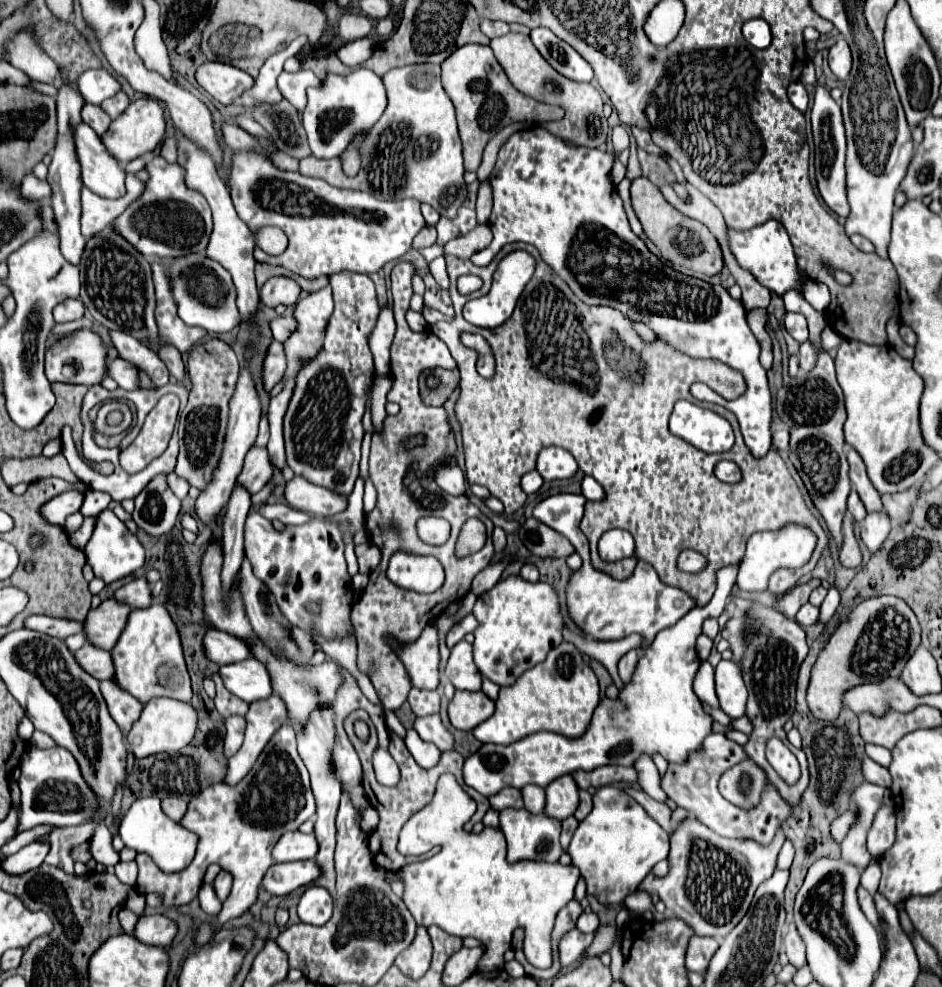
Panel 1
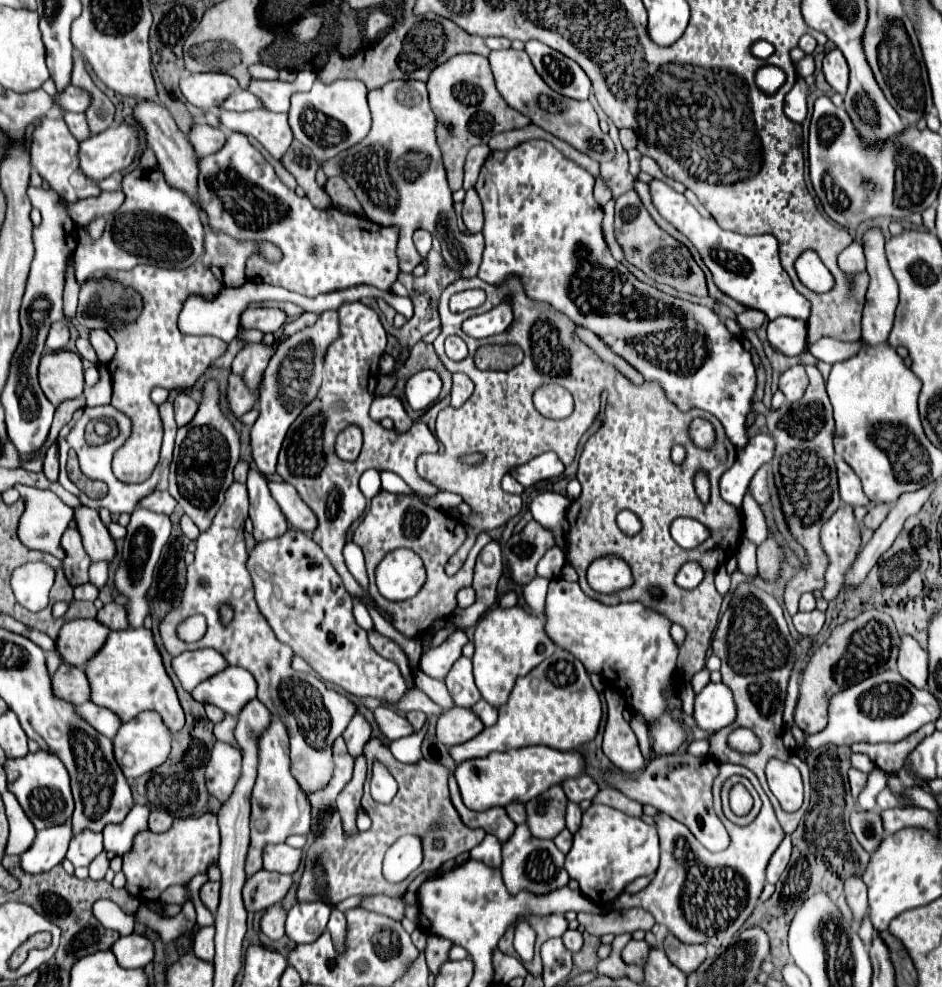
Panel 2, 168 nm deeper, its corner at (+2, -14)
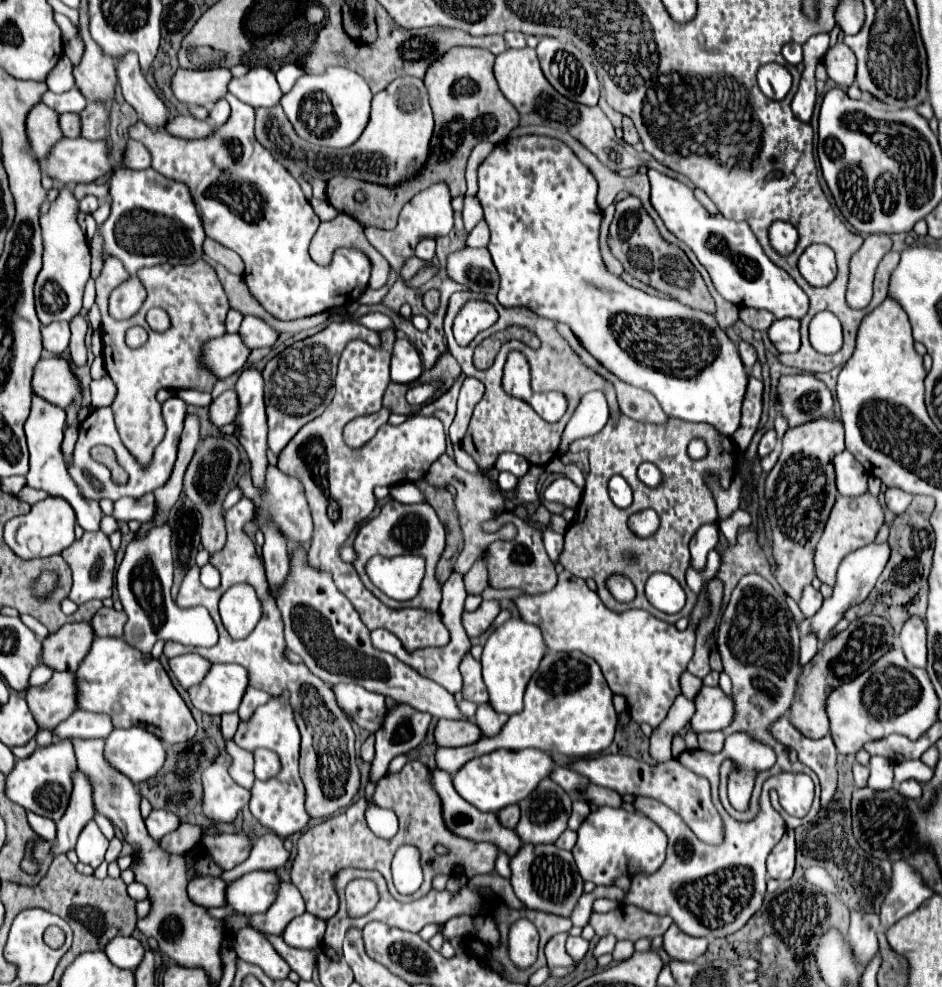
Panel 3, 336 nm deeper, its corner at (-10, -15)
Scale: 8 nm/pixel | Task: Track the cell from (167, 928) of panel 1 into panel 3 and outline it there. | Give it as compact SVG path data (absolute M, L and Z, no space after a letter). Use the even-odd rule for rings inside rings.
M118 936L116 940L112 940L104 952L108 954L110 962L120 966L120 968L128 968L128 970L134 970L140 966L140 962L144 960L144 946L140 944L140 940L136 938L122 938Z

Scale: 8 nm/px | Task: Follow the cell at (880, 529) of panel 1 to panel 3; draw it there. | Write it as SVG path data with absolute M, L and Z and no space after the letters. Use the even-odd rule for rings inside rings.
M890 488L890 490L886 490L884 498L886 498L886 506L888 506L888 510L892 510L894 514L902 514L902 512L910 506L910 502L912 502L912 494L908 494L908 492L900 492L898 488Z

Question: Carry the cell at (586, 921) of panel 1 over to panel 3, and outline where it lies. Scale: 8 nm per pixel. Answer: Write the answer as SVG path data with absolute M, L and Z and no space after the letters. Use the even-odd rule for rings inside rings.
M568 936L566 948L568 948L568 954L574 956L574 960L582 960L588 952L588 940L584 940L582 936Z

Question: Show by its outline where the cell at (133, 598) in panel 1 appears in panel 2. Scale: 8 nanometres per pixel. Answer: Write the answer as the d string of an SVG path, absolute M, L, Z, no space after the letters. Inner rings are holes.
M108 603L108 605L104 605L104 607L98 611L96 621L100 621L102 625L106 625L110 631L120 631L120 629L126 629L126 627L128 627L126 611L124 611L124 607L118 605L118 603Z

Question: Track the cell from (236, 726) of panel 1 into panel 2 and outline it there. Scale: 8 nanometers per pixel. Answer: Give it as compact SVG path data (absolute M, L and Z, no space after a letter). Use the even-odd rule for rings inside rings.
M216 741L204 773L208 793L216 797L220 803L224 803L232 795L236 779L240 779L240 767L242 767L240 751L226 743Z

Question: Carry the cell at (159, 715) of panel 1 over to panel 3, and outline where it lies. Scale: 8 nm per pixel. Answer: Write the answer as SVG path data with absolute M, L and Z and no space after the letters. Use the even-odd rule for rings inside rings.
M134 726L128 730L114 730L112 736L106 738L104 754L112 766L130 776L134 784L140 784L162 770L166 744L150 730Z

